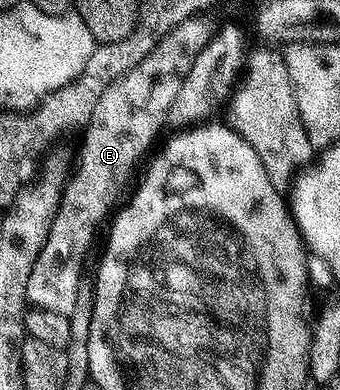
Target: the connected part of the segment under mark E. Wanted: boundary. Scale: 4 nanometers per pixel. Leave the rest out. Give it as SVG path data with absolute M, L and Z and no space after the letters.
M194 17L181 21L151 52L145 61L133 65L129 73L117 77L105 93L101 93L101 101L97 101L97 109L93 109L91 120L85 124L87 133L83 137L83 149L77 155L77 162L70 172L68 181L63 187L63 196L59 202L57 213L53 217L53 225L49 229L49 237L33 265L33 273L29 273L27 286L27 302L32 308L52 311L55 314L70 316L71 310L77 303L79 284L84 278L83 261L87 257L87 250L95 239L95 233L103 223L103 218L110 211L123 191L123 186L131 177L139 158L154 143L159 130L164 130L169 105L173 105L173 97L177 97L177 89L185 81L189 69L195 58L213 36L213 27L203 20Z

